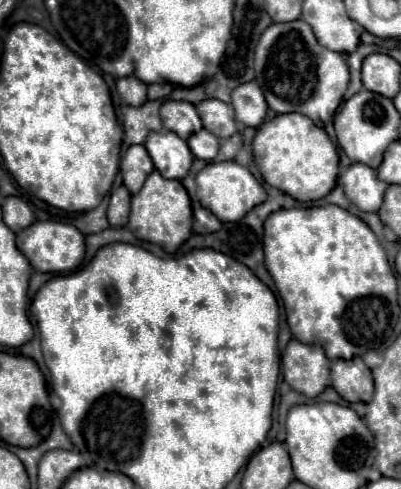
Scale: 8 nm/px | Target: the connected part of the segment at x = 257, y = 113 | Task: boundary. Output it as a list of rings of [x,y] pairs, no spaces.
[[[256,82],[240,84],[232,92],[232,106],[236,110],[236,120],[252,128],[258,128],[268,112],[268,104]]]

